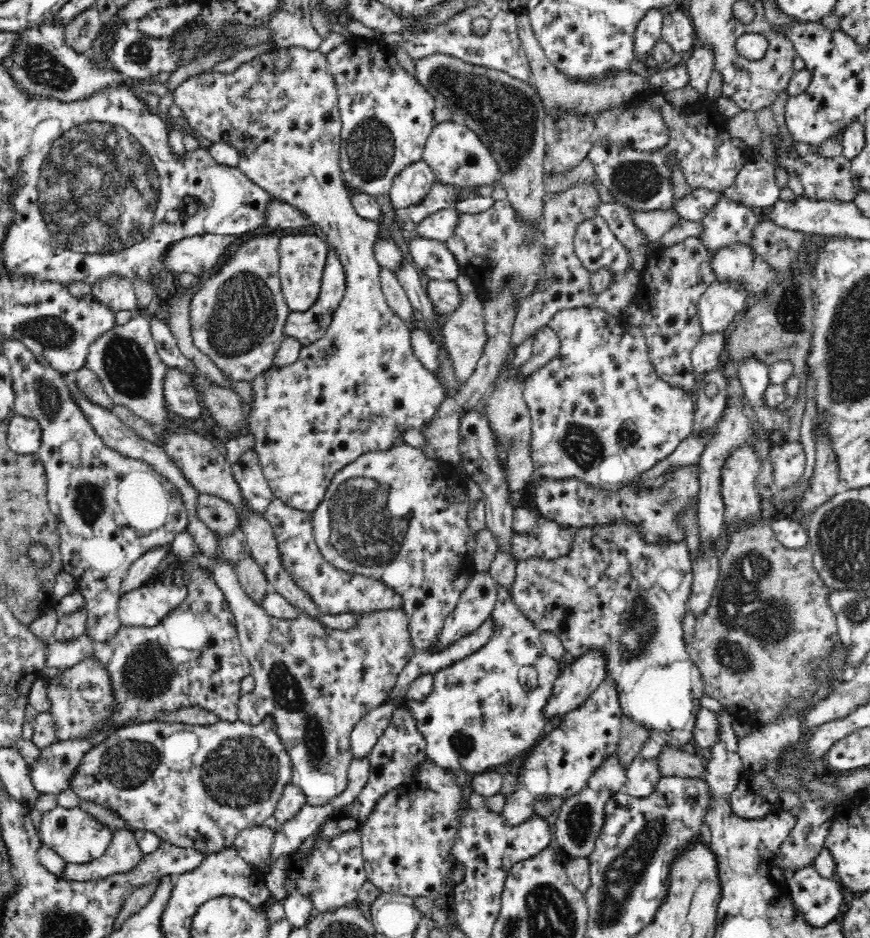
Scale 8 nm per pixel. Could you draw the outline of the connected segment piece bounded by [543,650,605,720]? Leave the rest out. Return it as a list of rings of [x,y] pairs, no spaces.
[[[592,650],[576,657],[556,678],[549,701],[543,708],[547,720],[574,712],[605,681],[605,660]]]

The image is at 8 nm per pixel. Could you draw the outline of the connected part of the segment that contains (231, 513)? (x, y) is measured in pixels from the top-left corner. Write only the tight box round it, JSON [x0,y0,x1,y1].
[195,493,239,535]

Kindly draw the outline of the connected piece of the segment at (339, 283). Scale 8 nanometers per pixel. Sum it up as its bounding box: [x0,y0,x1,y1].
[284,248,345,346]

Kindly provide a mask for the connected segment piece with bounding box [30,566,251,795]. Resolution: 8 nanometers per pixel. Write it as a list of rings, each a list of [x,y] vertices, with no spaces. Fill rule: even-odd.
[[[188,566],[184,577],[190,579],[188,597],[181,605],[171,610],[162,620],[154,626],[126,626],[120,625],[114,634],[103,641],[90,637],[84,632],[78,638],[70,641],[51,642],[48,662],[42,670],[42,677],[53,677],[64,672],[67,668],[76,666],[78,662],[93,658],[107,672],[113,705],[109,708],[109,715],[98,725],[90,728],[88,734],[66,739],[58,744],[42,748],[42,758],[30,763],[32,767],[32,781],[41,793],[59,795],[64,790],[70,789],[78,766],[82,764],[84,756],[106,741],[106,738],[120,728],[134,726],[146,722],[156,721],[160,714],[170,714],[182,708],[202,707],[220,715],[220,720],[234,722],[237,717],[237,702],[241,695],[241,680],[251,674],[250,663],[241,650],[238,638],[238,629],[234,613],[224,593],[218,588],[208,572],[201,572],[195,566]]]

